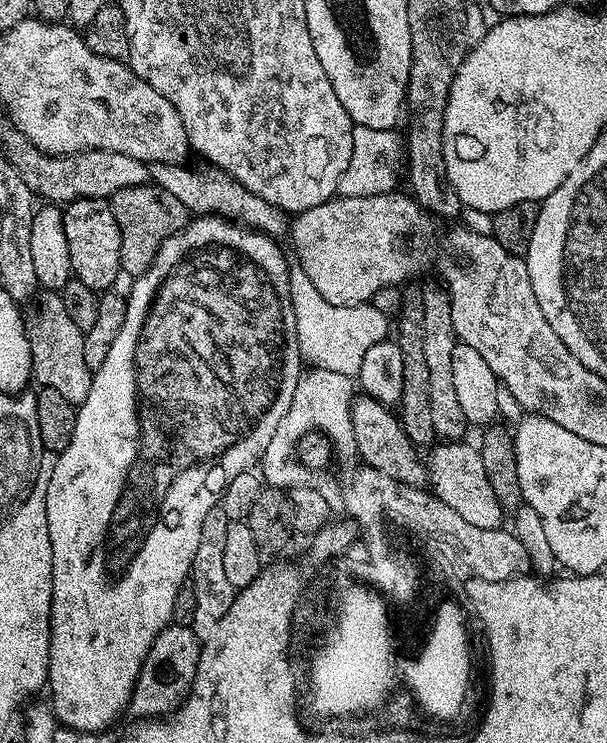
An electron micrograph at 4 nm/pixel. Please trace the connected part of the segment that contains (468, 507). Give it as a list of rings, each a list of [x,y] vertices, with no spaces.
[[[440,442],[431,449],[432,457],[427,457],[426,467],[430,477],[434,495],[450,510],[474,526],[482,526],[482,530],[499,528],[505,522],[506,509],[500,505],[494,490],[490,486],[490,478],[482,467],[479,447],[468,445],[468,442]]]

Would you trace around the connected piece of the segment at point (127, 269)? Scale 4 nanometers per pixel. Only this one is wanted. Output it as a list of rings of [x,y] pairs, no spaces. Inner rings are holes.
[[[155,182],[142,186],[126,186],[126,190],[118,190],[110,198],[114,210],[114,222],[118,222],[120,231],[120,270],[125,277],[135,278],[154,262],[156,251],[175,232],[180,232],[189,222],[190,213],[174,194],[166,194],[166,190],[159,188]]]

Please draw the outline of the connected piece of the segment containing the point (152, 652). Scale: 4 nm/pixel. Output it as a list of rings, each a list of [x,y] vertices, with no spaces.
[[[171,623],[167,628],[163,628],[158,638],[154,638],[154,646],[150,646],[142,662],[142,670],[128,700],[129,714],[136,716],[135,719],[145,720],[163,718],[175,712],[192,691],[201,643],[191,627]]]

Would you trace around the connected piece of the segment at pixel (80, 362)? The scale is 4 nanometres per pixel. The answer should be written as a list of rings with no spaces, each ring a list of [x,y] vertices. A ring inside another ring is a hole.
[[[41,291],[38,296],[40,305],[25,319],[24,329],[30,342],[30,358],[32,359],[32,380],[40,388],[58,390],[66,402],[79,406],[90,394],[92,371],[86,366],[86,358],[82,355],[84,332],[74,326],[70,314],[66,314],[66,306],[62,302],[59,291]]]

